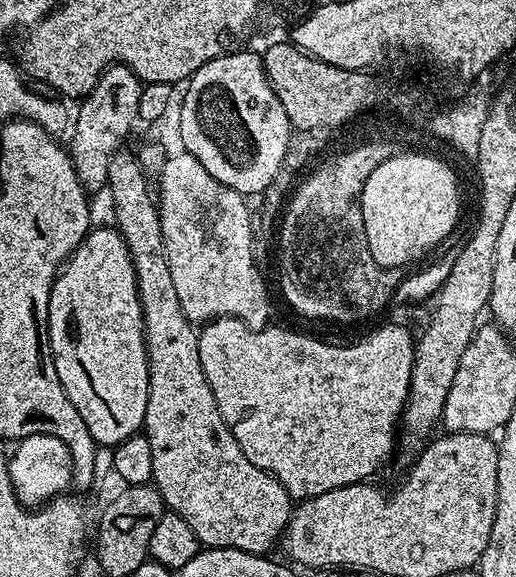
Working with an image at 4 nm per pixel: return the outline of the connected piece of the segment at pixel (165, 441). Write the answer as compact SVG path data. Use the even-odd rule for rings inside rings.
M127 147L120 148L109 159L109 175L107 176L106 192L108 194L111 193L111 205L115 208L115 221L113 221L113 225L114 228L118 229L119 234L125 239L125 243L129 247L129 255L133 259L133 267L135 268L137 291L141 299L141 311L143 312L143 334L145 335L145 343L147 344L147 366L149 367L149 403L145 407L143 429L145 430L145 436L149 439L149 447L153 450L153 475L151 476L151 481L163 496L164 506L170 512L181 515L181 519L185 519L185 523L189 523L190 529L193 530L193 535L197 535L200 546L208 549L236 549L237 551L245 551L246 553L267 555L272 552L270 549L274 545L276 548L277 542L282 538L283 533L287 529L287 524L291 518L293 499L285 491L285 487L281 487L281 483L276 477L269 475L265 471L261 471L261 467L257 467L253 463L249 463L249 459L245 459L245 451L241 451L237 439L233 439L233 431L225 423L225 419L221 419L221 411L217 407L217 399L213 399L213 391L209 387L209 383L205 379L205 371L201 367L199 335L196 326L185 315L185 311L181 311L181 299L177 299L177 290L173 284L173 275L169 272L169 259L165 255L165 239L161 231L159 207L156 198L153 196L152 182L150 185L147 182L147 177L149 177L148 170L143 168L138 156L134 152L130 153Z

